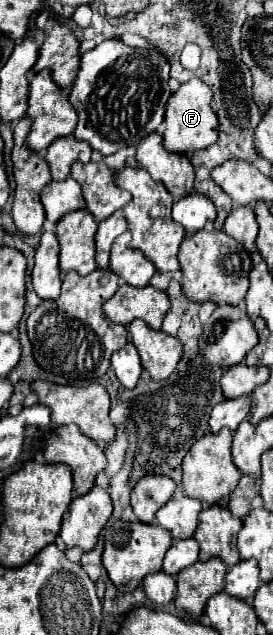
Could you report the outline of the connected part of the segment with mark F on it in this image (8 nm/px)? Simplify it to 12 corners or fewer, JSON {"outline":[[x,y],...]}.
{"outline":[[198,78],[172,92],[164,146],[184,154],[218,140],[212,90]]}

